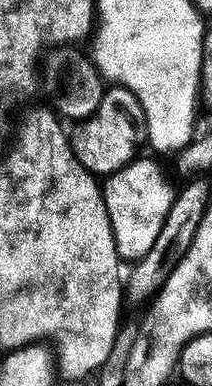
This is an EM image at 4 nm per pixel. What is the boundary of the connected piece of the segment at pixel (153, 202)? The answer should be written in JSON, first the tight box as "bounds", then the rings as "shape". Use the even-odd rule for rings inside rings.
{"bounds":[102,161,176,261],"shape":[[[132,161],[103,180],[102,190],[106,201],[106,213],[110,213],[110,225],[114,233],[114,245],[121,260],[135,261],[150,253],[150,245],[162,230],[162,221],[170,213],[170,205],[176,199],[176,191],[164,171],[156,163]]]}

